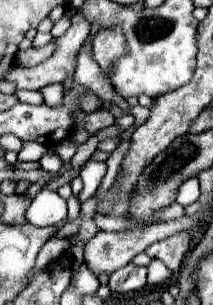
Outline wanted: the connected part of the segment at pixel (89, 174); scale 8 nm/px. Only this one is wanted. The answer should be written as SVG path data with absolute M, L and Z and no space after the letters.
M88 160L80 172L80 178L84 180L84 188L78 194L80 202L86 202L90 196L96 194L102 178L106 174L106 162L96 162L96 160Z

